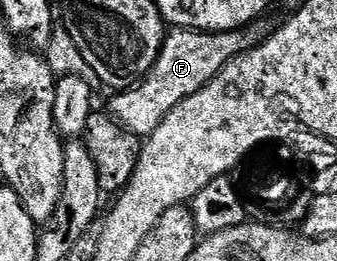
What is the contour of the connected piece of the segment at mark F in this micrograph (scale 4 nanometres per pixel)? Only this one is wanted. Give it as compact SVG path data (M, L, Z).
M265 20L249 23L240 30L182 30L173 28L166 33L165 43L148 74L140 82L112 95L107 106L122 126L138 136L148 136L187 96L195 96L199 88L210 82L220 70L240 54L261 45L271 33Z

